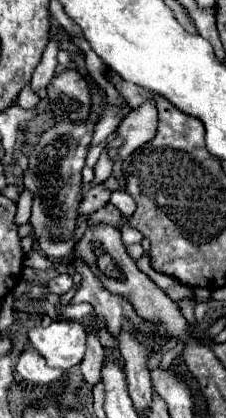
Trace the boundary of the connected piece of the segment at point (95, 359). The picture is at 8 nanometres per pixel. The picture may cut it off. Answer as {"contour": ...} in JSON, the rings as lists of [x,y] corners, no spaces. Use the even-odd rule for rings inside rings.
{"contour":[[[89,326],[87,328],[87,352],[81,362],[81,372],[89,386],[97,384],[97,380],[101,376],[101,364],[103,364],[103,346],[101,346],[95,330]]]}

